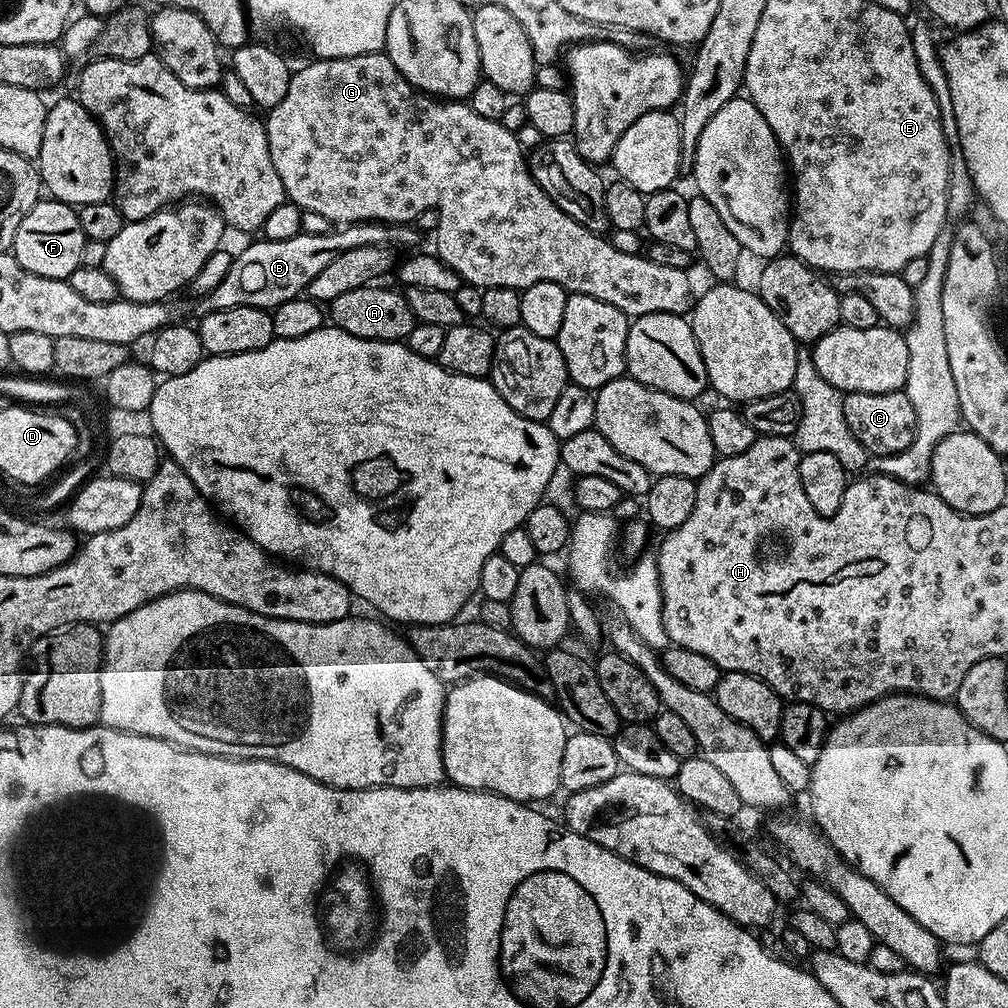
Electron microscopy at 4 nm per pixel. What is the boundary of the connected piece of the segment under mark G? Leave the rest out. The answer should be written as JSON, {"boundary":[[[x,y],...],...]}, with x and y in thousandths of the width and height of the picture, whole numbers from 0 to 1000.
{"boundary":[[[368,52],[334,60],[313,58],[309,62],[311,63],[306,63],[303,67],[295,66],[291,70],[288,86],[284,88],[284,97],[280,97],[280,101],[269,107],[264,115],[268,161],[272,161],[272,169],[276,169],[276,177],[280,177],[283,195],[289,201],[295,202],[299,210],[319,212],[319,216],[323,216],[330,223],[340,224],[362,222],[368,218],[373,222],[403,222],[412,220],[415,212],[419,212],[419,208],[434,206],[437,210],[435,223],[437,231],[432,235],[434,236],[432,253],[439,257],[444,265],[449,266],[461,282],[468,282],[477,288],[490,284],[519,288],[530,284],[530,280],[554,280],[554,284],[558,284],[565,292],[568,290],[585,292],[585,296],[605,300],[605,304],[617,308],[624,315],[650,310],[679,312],[684,309],[688,298],[687,282],[683,279],[684,271],[680,267],[669,264],[653,264],[653,260],[645,260],[639,252],[633,254],[617,252],[617,248],[609,248],[606,237],[585,229],[569,216],[565,216],[565,212],[559,210],[556,203],[540,191],[540,187],[534,185],[534,181],[530,181],[522,151],[520,155],[519,149],[516,148],[517,136],[511,131],[502,129],[502,125],[498,125],[495,119],[477,117],[475,113],[470,113],[470,109],[462,101],[441,99],[418,91],[393,68],[391,62],[387,62],[387,58],[381,52]]]}

